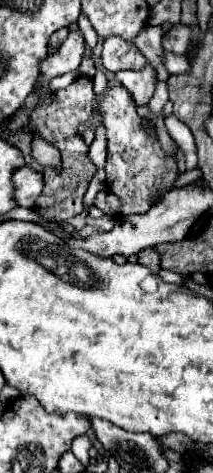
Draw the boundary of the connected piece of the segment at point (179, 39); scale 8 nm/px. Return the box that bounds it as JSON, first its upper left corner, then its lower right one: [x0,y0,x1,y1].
[163,24,191,54]

